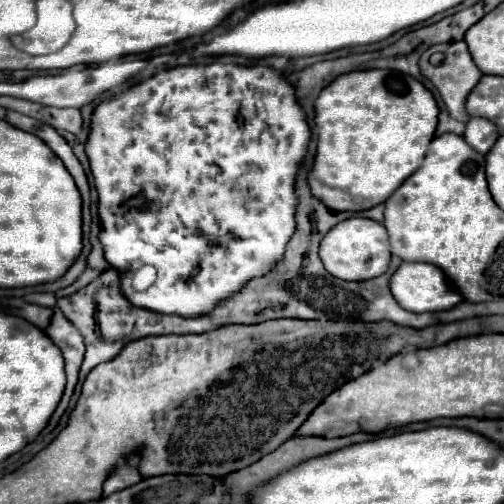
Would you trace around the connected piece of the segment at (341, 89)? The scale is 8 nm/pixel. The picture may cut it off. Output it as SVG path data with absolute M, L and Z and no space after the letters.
M354 70L342 74L320 92L314 106L318 154L308 184L312 194L330 210L358 212L386 202L386 198L422 164L438 124L438 104L432 92L416 78L394 70Z

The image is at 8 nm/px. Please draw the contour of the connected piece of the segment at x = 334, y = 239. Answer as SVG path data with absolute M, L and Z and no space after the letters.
M348 218L334 226L320 244L320 258L324 268L342 280L370 280L382 276L390 266L390 242L386 228L370 218Z

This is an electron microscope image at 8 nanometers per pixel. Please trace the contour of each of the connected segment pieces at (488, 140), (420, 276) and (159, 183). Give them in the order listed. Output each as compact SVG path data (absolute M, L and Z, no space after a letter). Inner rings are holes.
M474 116L468 120L466 132L464 132L466 142L474 150L480 150L482 154L486 154L494 146L498 136L500 136L500 132L498 132L498 126L494 126L494 122L490 122L486 118L474 118Z
M404 262L390 280L390 290L396 298L396 302L410 312L438 312L438 310L450 310L458 302L462 302L462 294L454 288L454 284L438 270L434 264L422 264L422 262Z
M214 62L205 66L176 66L176 68L158 72L154 76L150 76L148 80L124 90L122 94L98 104L92 112L90 134L86 140L86 156L90 162L92 176L94 176L96 192L100 198L98 216L102 222L102 230L98 234L98 240L104 248L104 258L120 274L120 286L122 286L122 294L126 294L126 300L138 308L146 308L146 310L152 310L158 314L176 314L176 316L186 316L186 318L188 316L198 318L198 316L210 314L210 310L214 310L214 304L224 302L226 298L236 294L244 286L244 282L248 282L250 278L260 278L260 276L268 274L272 268L276 268L276 264L284 258L286 244L296 230L296 218L294 216L296 216L298 196L296 196L294 184L296 184L296 174L298 174L298 170L300 170L300 166L308 154L310 136L312 136L312 132L310 132L308 120L306 120L306 112L294 94L294 86L290 86L290 82L286 82L286 78L280 70L274 70L274 68L262 64L238 66L238 64ZM138 194L144 194L147 200L144 206L139 208L125 206L127 201L138 196ZM162 202L168 204L170 208L164 206ZM204 235L215 240L222 240L226 235L231 235L234 240L230 244L224 244L224 246L210 246L204 240ZM196 266L200 270L198 270L198 274L192 274L192 270Z

